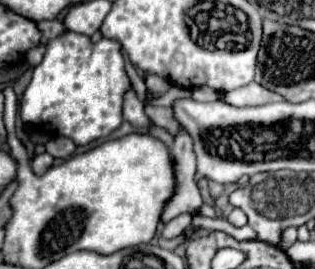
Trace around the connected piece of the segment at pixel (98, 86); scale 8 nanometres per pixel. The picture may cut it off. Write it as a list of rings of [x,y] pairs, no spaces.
[[[65,31],[47,43],[43,63],[35,67],[29,87],[21,101],[21,119],[51,131],[53,135],[69,137],[75,145],[87,145],[107,137],[121,123],[123,95],[131,87],[123,69],[121,45],[111,39],[91,43],[87,35]]]

